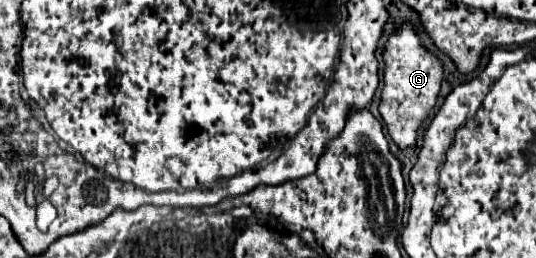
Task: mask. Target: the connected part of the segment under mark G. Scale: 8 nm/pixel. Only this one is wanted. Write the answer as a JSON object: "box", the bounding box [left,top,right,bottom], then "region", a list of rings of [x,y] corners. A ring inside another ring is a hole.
{"box":[380,23,444,149],"region":[[[400,23],[396,31],[388,37],[382,49],[384,57],[384,87],[380,93],[380,115],[386,123],[388,135],[400,149],[412,147],[418,135],[422,121],[428,117],[430,109],[438,99],[444,65],[442,61],[432,55],[420,41],[412,23]]]}

